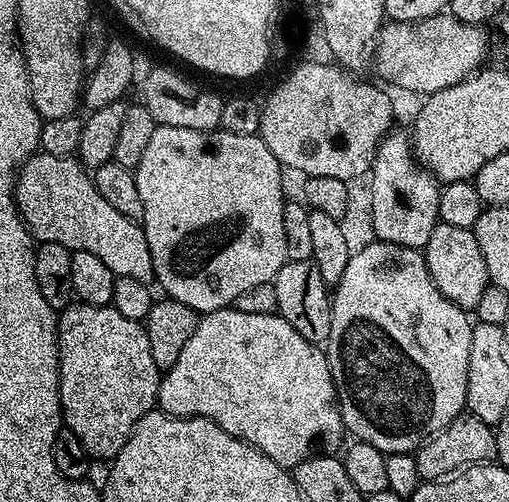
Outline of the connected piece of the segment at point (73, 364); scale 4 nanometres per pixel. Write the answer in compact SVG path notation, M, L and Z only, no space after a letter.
M73 301L68 307L62 308L58 312L57 318L59 320L59 404L63 410L63 427L73 432L77 441L81 441L81 445L85 445L87 454L91 456L92 460L110 461L117 453L121 453L121 449L125 445L129 433L137 425L137 421L141 421L141 417L145 417L152 411L159 398L161 372L159 366L153 361L153 352L149 349L146 326L137 321L129 321L129 317L121 317L121 313L117 313L117 309L110 305L98 307L78 301Z

